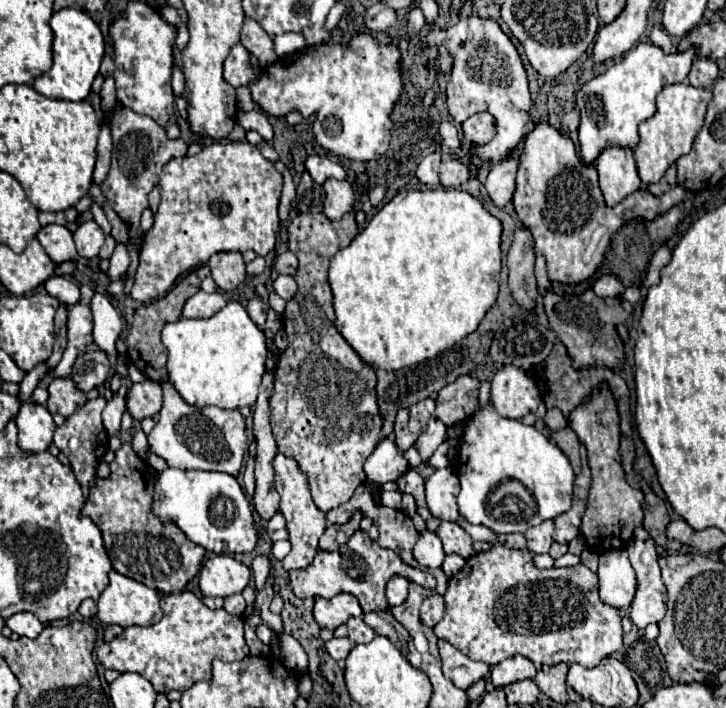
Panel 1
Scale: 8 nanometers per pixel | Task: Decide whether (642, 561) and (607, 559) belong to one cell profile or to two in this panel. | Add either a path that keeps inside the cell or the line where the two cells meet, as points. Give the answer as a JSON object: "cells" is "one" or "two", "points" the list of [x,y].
{"cells":"two","points":[[625,549],[629,554],[630,562],[637,576],[636,595],[633,597],[632,604],[630,604],[627,611]]}

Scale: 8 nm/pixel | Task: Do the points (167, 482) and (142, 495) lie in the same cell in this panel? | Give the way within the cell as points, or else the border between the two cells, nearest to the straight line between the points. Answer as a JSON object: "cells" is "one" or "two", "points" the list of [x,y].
{"cells":"two","points":[[157,472],[151,507],[152,514],[161,521],[176,524],[194,544],[205,548],[207,552]]}

